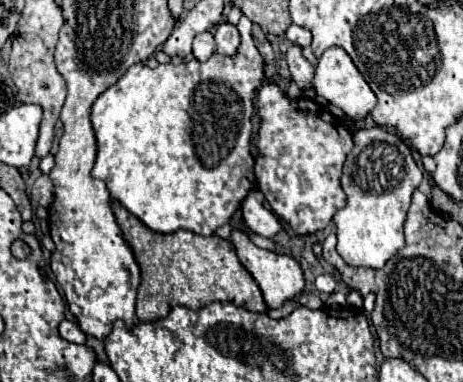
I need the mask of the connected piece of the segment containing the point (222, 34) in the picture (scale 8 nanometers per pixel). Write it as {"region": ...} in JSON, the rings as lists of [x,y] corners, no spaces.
{"region":[[[222,21],[222,23],[216,25],[214,39],[216,39],[216,51],[218,53],[222,53],[222,55],[234,55],[236,49],[238,49],[238,43],[240,43],[238,27],[228,23],[228,21]]]}

